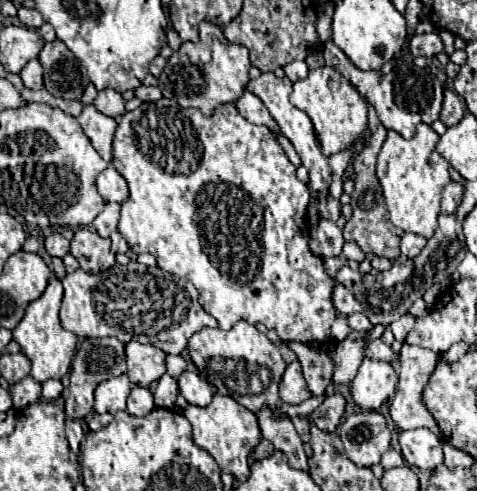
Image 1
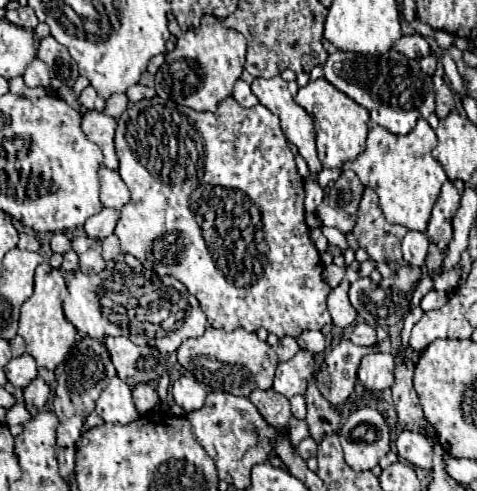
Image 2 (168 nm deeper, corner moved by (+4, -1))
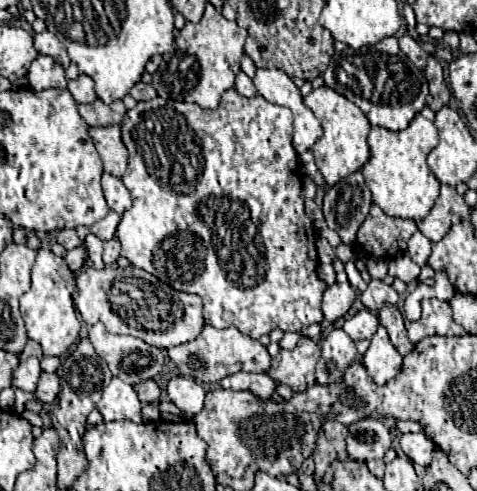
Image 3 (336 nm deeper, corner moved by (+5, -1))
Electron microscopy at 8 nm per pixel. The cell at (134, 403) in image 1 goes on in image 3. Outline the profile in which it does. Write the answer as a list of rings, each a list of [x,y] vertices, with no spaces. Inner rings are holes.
[[[144,380],[144,382],[136,384],[136,392],[138,392],[138,398],[142,404],[146,404],[146,402],[154,404],[160,398],[160,388],[154,380]]]

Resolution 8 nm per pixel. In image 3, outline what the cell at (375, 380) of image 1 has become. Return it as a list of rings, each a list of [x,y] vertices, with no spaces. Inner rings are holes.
[[[378,326],[368,352],[362,356],[362,362],[376,384],[386,384],[402,368],[402,354],[394,348],[384,326]]]

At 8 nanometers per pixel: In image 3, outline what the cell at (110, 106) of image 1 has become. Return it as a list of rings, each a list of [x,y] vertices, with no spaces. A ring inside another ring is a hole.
[[[80,74],[76,80],[70,80],[68,82],[68,90],[76,98],[76,102],[80,102],[80,104],[86,104],[86,102],[94,102],[96,100],[94,80],[90,76],[86,76],[86,74]]]

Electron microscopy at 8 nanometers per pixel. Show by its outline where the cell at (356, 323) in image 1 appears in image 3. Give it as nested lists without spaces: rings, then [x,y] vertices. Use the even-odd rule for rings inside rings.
[[[336,282],[336,284],[328,286],[328,290],[324,292],[324,300],[322,300],[324,320],[334,322],[334,320],[342,318],[350,310],[354,298],[356,298],[356,292],[348,282],[344,282],[344,284]]]

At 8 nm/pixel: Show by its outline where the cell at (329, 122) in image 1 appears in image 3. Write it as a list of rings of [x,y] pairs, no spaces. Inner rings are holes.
[[[328,86],[312,90],[304,98],[304,104],[322,122],[324,136],[312,146],[312,154],[314,154],[316,166],[322,172],[326,184],[334,186],[336,182],[344,180],[346,176],[358,172],[370,160],[370,148],[366,142],[368,132],[370,132],[370,122],[356,104],[352,104],[350,100],[346,100],[344,96],[340,96],[338,92],[334,92]]]

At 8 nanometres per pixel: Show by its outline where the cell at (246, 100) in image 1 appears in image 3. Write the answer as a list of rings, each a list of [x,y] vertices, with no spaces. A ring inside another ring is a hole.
[[[240,70],[238,74],[236,74],[236,90],[242,94],[242,96],[256,96],[256,88],[254,88],[254,84],[252,84],[252,80]]]

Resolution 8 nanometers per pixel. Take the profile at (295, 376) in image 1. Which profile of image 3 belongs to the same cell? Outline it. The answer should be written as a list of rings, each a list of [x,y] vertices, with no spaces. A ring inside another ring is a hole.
[[[300,338],[294,350],[280,350],[276,358],[272,358],[272,366],[268,374],[274,382],[286,384],[294,390],[306,390],[316,382],[314,366],[318,362],[320,348],[310,338]]]

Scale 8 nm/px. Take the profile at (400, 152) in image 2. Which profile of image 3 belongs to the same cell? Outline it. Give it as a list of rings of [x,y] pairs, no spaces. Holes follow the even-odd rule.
[[[416,114],[414,120],[408,124],[408,128],[398,130],[398,132],[392,132],[392,130],[380,128],[380,126],[372,126],[370,136],[368,136],[368,146],[370,146],[372,156],[364,164],[362,174],[364,174],[366,186],[372,192],[374,204],[378,204],[388,216],[412,218],[412,220],[420,222],[430,212],[430,208],[434,206],[434,202],[436,202],[436,198],[440,194],[440,182],[430,174],[428,164],[426,164],[428,154],[438,146],[438,130],[436,130],[436,126],[430,120],[426,120],[422,114]]]

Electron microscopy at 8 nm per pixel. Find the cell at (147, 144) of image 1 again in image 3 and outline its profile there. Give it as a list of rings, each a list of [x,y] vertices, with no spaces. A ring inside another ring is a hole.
[[[234,88],[226,90],[222,94],[220,108],[216,110],[204,110],[198,104],[186,104],[176,100],[164,100],[160,96],[138,102],[132,110],[126,112],[122,120],[122,140],[130,152],[128,158],[128,170],[122,178],[124,186],[130,190],[132,196],[132,208],[124,212],[116,236],[122,242],[120,256],[124,256],[134,268],[142,268],[150,274],[154,274],[158,280],[170,284],[178,292],[190,292],[198,294],[204,300],[204,320],[206,324],[214,328],[230,328],[236,326],[242,334],[250,338],[260,338],[262,334],[270,334],[274,328],[280,328],[284,332],[298,332],[310,324],[320,324],[324,320],[322,316],[322,294],[326,290],[326,284],[316,274],[316,232],[312,228],[312,220],[304,210],[304,198],[302,198],[302,174],[298,166],[298,152],[292,146],[292,112],[288,108],[276,106],[266,102],[260,94],[246,98],[240,96]]]

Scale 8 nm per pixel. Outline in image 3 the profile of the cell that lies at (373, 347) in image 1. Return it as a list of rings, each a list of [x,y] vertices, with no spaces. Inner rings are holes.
[[[364,308],[360,310],[356,316],[348,318],[344,322],[344,332],[352,338],[352,340],[362,340],[362,338],[372,338],[376,328],[378,328],[378,314]]]

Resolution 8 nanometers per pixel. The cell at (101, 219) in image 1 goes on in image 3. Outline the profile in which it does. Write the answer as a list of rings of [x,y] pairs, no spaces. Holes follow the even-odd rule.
[[[108,212],[106,218],[102,218],[100,222],[90,226],[90,232],[94,236],[98,236],[100,240],[112,240],[116,236],[116,226],[120,222],[120,216],[116,212]]]

